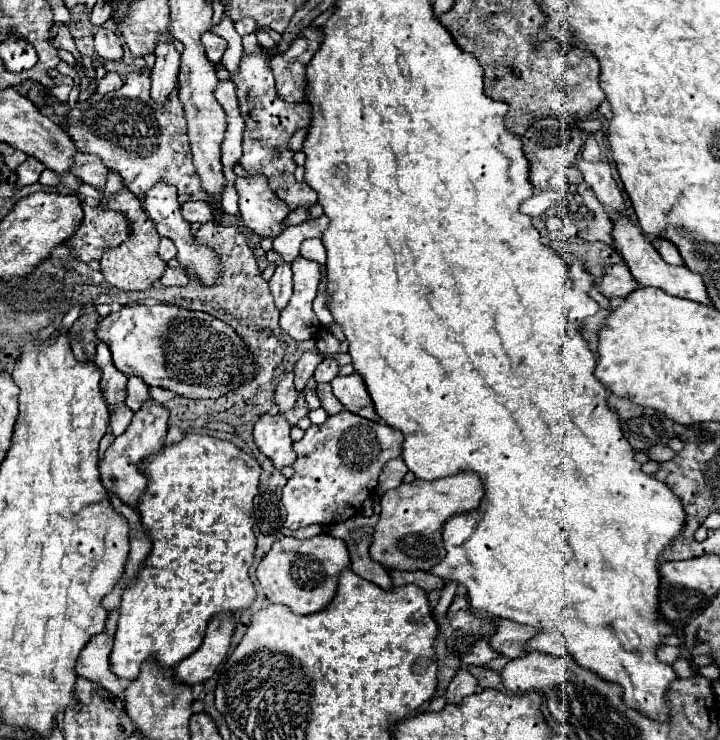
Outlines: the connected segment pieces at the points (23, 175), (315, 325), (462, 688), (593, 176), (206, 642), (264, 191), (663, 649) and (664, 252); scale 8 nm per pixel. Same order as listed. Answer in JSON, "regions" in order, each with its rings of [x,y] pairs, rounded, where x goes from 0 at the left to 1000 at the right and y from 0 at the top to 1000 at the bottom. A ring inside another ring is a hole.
{"regions":[[[[38,212],[38,218],[24,226],[24,236],[26,236],[24,253],[35,253],[35,250],[43,250],[43,247],[51,247],[54,236],[60,234],[60,228],[63,228],[63,223],[54,215]]],[[[413,347],[404,355],[404,364],[407,364],[407,401],[401,404],[401,412],[390,420],[388,439],[410,461],[438,458],[443,455],[446,436],[432,412],[446,380],[443,355]]],[[[635,907],[632,915],[626,918],[624,928],[621,928],[621,950],[640,950],[643,942],[660,936],[663,931],[663,918],[651,909],[651,907]]],[[[807,215],[801,226],[810,231],[813,247],[821,250],[826,266],[840,277],[846,288],[868,288],[868,274],[851,242],[851,231],[846,220],[815,220]]],[[[299,831],[290,839],[279,874],[243,901],[246,918],[271,926],[293,918],[304,896],[313,891],[326,850],[326,831]]],[[[363,236],[332,239],[329,247],[332,261],[332,285],[340,304],[363,318],[382,323],[396,309],[396,296],[401,291],[401,280],[379,264],[371,250],[371,242]]],[[[918,872],[918,874],[913,877],[913,891],[921,893],[921,896],[926,896],[926,899],[935,899],[938,891],[940,891],[943,885],[946,885],[946,877],[943,877],[943,874],[926,874],[926,872]]],[[[904,320],[904,328],[907,328],[907,334],[913,336],[913,342],[915,342],[929,358],[949,358],[946,345],[943,345],[940,334],[938,334],[932,326],[918,323],[918,320]]]]}

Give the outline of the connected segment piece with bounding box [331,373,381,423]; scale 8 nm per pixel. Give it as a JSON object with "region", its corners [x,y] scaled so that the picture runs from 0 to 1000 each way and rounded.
{"region":[[[490,504],[490,507],[482,507],[482,509],[465,509],[460,515],[463,520],[463,531],[465,536],[476,545],[476,550],[499,564],[507,564],[507,566],[515,566],[515,569],[529,569],[529,564],[521,558],[521,550],[518,550],[518,542],[510,531],[510,523],[501,512],[499,504]]]}

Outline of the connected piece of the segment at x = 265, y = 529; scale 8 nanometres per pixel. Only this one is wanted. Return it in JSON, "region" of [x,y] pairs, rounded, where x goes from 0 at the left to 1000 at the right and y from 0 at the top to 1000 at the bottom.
{"region":[[[374,620],[365,623],[363,634],[365,636],[360,650],[360,666],[354,669],[351,718],[357,723],[357,739],[371,747],[393,715],[396,685],[390,680],[390,661],[396,658],[399,647],[379,631]]]}

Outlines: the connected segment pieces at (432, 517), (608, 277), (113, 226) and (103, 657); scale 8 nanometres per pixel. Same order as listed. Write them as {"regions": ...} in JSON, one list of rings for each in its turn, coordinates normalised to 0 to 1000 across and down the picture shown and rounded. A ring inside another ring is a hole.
{"regions":[[[[638,636],[604,650],[576,647],[574,653],[557,653],[529,672],[529,696],[515,734],[515,755],[529,761],[532,766],[549,766],[560,772],[593,772],[604,766],[618,753],[618,704],[629,696],[657,693],[660,688],[665,688],[671,669],[674,661],[665,642],[654,636]]],[[[843,358],[840,361],[840,372],[835,377],[826,377],[826,385],[832,391],[832,396],[843,404],[865,404],[871,401],[876,393],[888,391],[890,385],[885,385],[885,380],[879,377],[876,366],[871,358]]],[[[118,274],[115,285],[118,293],[104,312],[104,320],[99,320],[93,328],[99,342],[124,355],[126,350],[140,350],[146,336],[163,334],[179,318],[179,301],[174,299],[174,291],[163,285],[124,280]]],[[[154,826],[149,834],[149,847],[140,858],[129,858],[129,864],[121,869],[121,874],[113,880],[107,891],[107,912],[126,918],[154,934],[157,939],[168,939],[174,931],[174,923],[154,907],[151,899],[151,885],[157,877],[157,861],[163,853],[163,836],[165,826]]]]}

